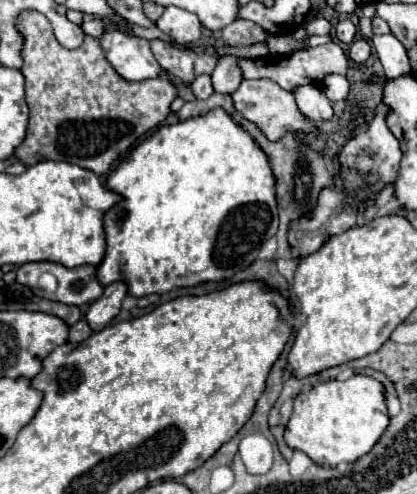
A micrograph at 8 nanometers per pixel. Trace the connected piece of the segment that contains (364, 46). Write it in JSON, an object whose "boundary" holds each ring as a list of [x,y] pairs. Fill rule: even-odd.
{"boundary":[[[365,37],[355,39],[355,41],[351,43],[351,47],[349,47],[349,57],[351,57],[355,63],[365,63],[365,61],[369,59],[369,55],[371,55],[371,43],[369,43]]]}

